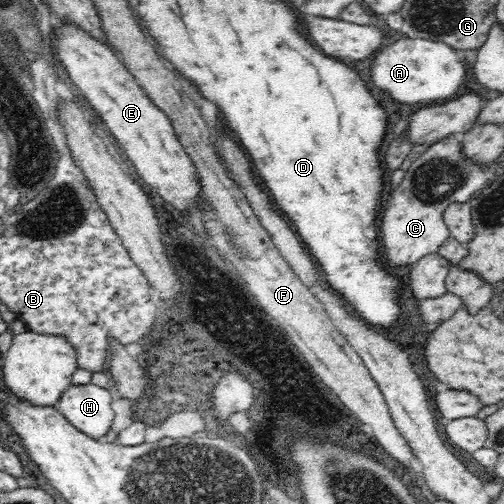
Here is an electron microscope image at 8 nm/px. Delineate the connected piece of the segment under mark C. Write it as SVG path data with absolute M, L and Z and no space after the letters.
M448 136L448 144L438 141L417 158L405 172L397 189L389 194L382 218L378 244L382 249L385 268L402 268L414 265L421 258L436 253L449 235L449 228L443 219L443 212L454 202L468 202L496 175L496 167L482 169L464 157L460 143Z

